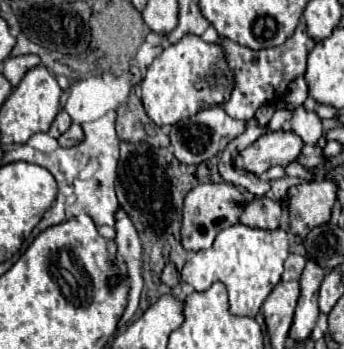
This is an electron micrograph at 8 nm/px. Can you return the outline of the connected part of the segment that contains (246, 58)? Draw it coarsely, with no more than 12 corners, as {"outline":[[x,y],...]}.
{"outline":[[301,20],[263,50],[219,38],[233,72],[221,108],[249,122],[305,74],[315,40]]}

